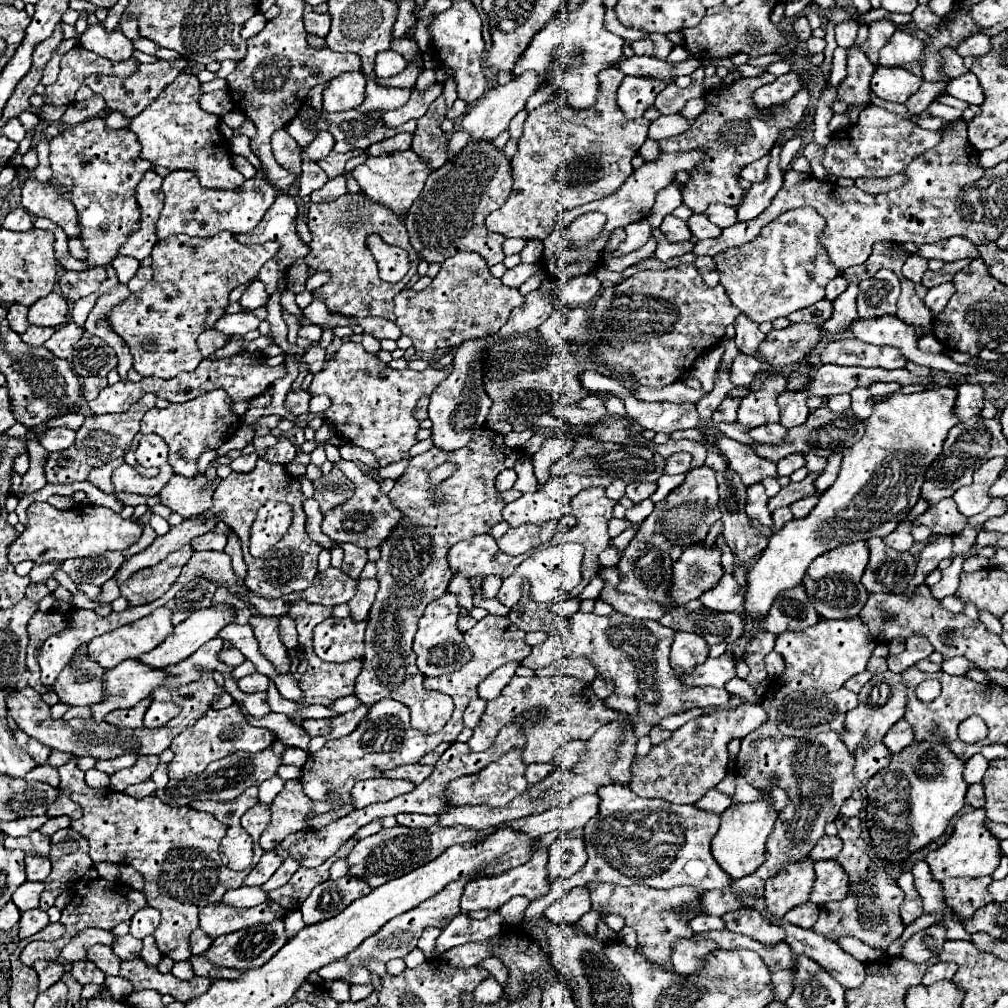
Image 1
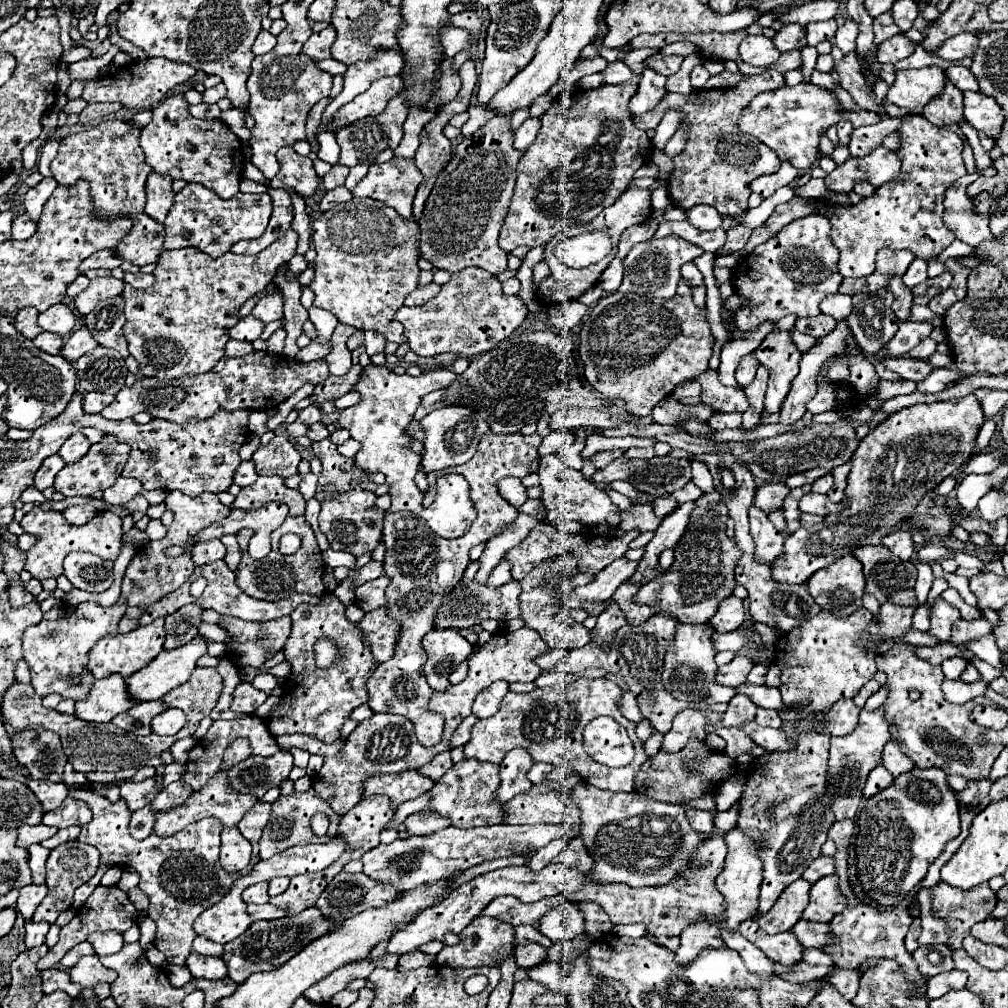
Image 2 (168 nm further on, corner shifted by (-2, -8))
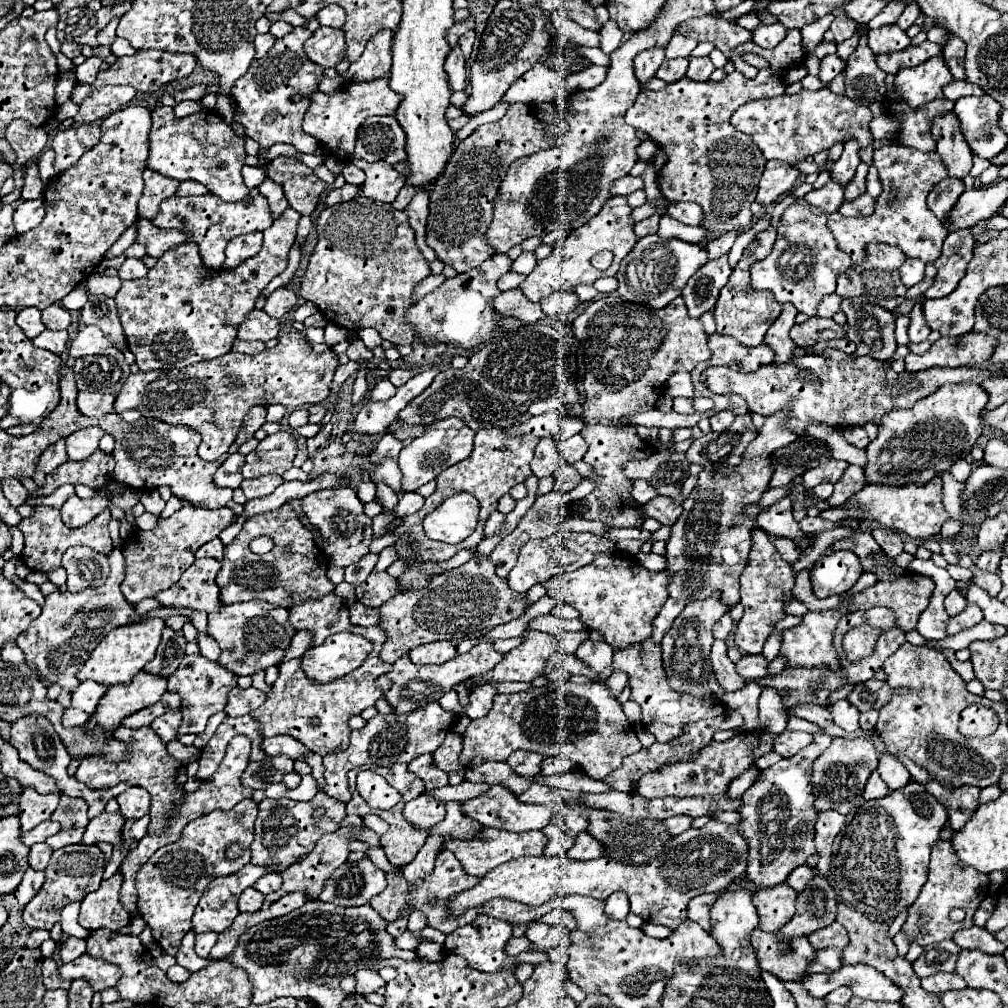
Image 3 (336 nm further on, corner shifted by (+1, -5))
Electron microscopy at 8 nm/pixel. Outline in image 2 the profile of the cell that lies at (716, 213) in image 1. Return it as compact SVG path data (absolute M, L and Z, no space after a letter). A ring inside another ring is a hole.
M699 205L687 211L687 221L695 227L699 227L701 231L713 231L719 229L723 225L723 217L719 215L719 211L711 205Z

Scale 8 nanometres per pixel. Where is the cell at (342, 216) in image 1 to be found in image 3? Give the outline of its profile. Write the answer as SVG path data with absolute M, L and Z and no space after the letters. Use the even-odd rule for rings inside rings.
M358 196L350 202L324 208L318 216L316 232L318 244L302 280L300 296L314 302L324 318L336 326L342 326L350 332L374 328L378 330L382 340L388 340L392 344L412 344L414 326L404 318L404 310L414 306L414 288L430 274L430 266L416 248L414 230L408 224L406 212L396 210L392 204L374 202L366 196Z

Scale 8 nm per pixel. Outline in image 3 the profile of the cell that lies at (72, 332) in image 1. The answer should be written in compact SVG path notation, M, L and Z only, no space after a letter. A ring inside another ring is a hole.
M84 326L76 338L72 340L72 346L70 346L70 356L72 358L80 358L80 356L92 356L92 354L100 354L100 350L104 348L110 348L114 346L106 334L96 328L96 326Z

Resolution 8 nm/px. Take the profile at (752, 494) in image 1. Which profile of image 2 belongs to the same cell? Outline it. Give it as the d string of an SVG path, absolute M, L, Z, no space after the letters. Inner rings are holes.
M755 505L749 507L749 521L751 521L751 535L755 539L755 555L761 563L773 563L775 557L783 553L785 535L781 535L775 525L769 521L767 513L757 509Z

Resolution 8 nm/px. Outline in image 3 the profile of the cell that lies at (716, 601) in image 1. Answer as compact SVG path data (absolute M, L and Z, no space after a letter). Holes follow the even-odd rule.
M730 614L722 616L722 618L714 624L714 628L712 628L714 638L722 638L722 640L726 640L726 638L730 636L730 632L732 632L732 630L734 630L734 622L732 622Z

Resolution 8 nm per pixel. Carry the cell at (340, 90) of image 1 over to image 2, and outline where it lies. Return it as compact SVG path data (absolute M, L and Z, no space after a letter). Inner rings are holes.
M385 77L385 79L377 79L375 83L371 83L371 87L357 95L353 101L349 101L347 105L343 105L335 117L333 117L333 131L337 131L339 127L345 127L357 119L363 119L367 115L377 115L387 107L387 101L397 95L397 91L403 89L403 81L401 77Z

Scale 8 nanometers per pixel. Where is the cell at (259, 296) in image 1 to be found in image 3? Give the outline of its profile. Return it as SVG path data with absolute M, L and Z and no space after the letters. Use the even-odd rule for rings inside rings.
M278 288L274 290L268 298L266 298L266 306L264 312L272 318L282 318L286 312L290 312L294 306L298 304L298 296L296 292L292 292L290 288Z

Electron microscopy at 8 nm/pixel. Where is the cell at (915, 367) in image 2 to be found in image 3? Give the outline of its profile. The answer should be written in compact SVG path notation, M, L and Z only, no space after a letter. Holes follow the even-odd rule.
M968 332L954 338L940 338L926 354L908 354L906 370L918 372L928 368L960 368L980 366L990 360L996 348L996 338L984 332Z

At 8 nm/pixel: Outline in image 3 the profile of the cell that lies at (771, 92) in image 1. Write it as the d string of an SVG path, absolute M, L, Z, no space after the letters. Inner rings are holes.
M828 88L816 92L802 90L794 96L782 94L776 98L756 100L744 104L732 116L734 128L748 134L762 150L764 158L782 160L788 164L796 164L806 156L814 156L822 150L830 150L836 142L844 144L848 140L858 140L860 148L866 148L874 140L870 132L870 120L872 112L866 106L850 100L848 96L838 96Z

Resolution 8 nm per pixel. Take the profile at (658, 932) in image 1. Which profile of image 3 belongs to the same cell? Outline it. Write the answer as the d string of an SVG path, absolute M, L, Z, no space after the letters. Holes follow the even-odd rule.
M712 818L700 830L690 828L680 836L674 836L658 856L654 856L648 864L642 866L624 864L608 856L590 862L578 862L570 860L566 854L552 858L526 856L510 860L488 872L474 888L454 896L448 902L448 908L452 916L458 916L468 908L480 906L498 896L530 906L542 906L552 898L568 894L606 900L612 892L622 890L630 898L632 912L638 914L644 922L662 924L674 930L686 920L686 906L694 896L704 892L720 892L736 878L742 878L746 874L748 866L746 854L748 854L748 844L740 836L738 828Z

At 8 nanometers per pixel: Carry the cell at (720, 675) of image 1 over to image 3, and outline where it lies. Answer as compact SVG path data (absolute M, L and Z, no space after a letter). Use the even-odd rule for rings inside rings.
M746 654L746 656L742 656L742 660L736 664L736 672L738 672L744 680L762 678L762 676L768 674L768 660L764 658L764 654Z

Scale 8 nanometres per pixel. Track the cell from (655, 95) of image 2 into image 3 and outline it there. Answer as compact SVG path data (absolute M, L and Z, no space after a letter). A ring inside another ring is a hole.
M648 48L648 50L640 52L634 58L634 72L636 72L636 78L640 80L640 84L654 78L654 74L662 62L664 62L664 48Z

